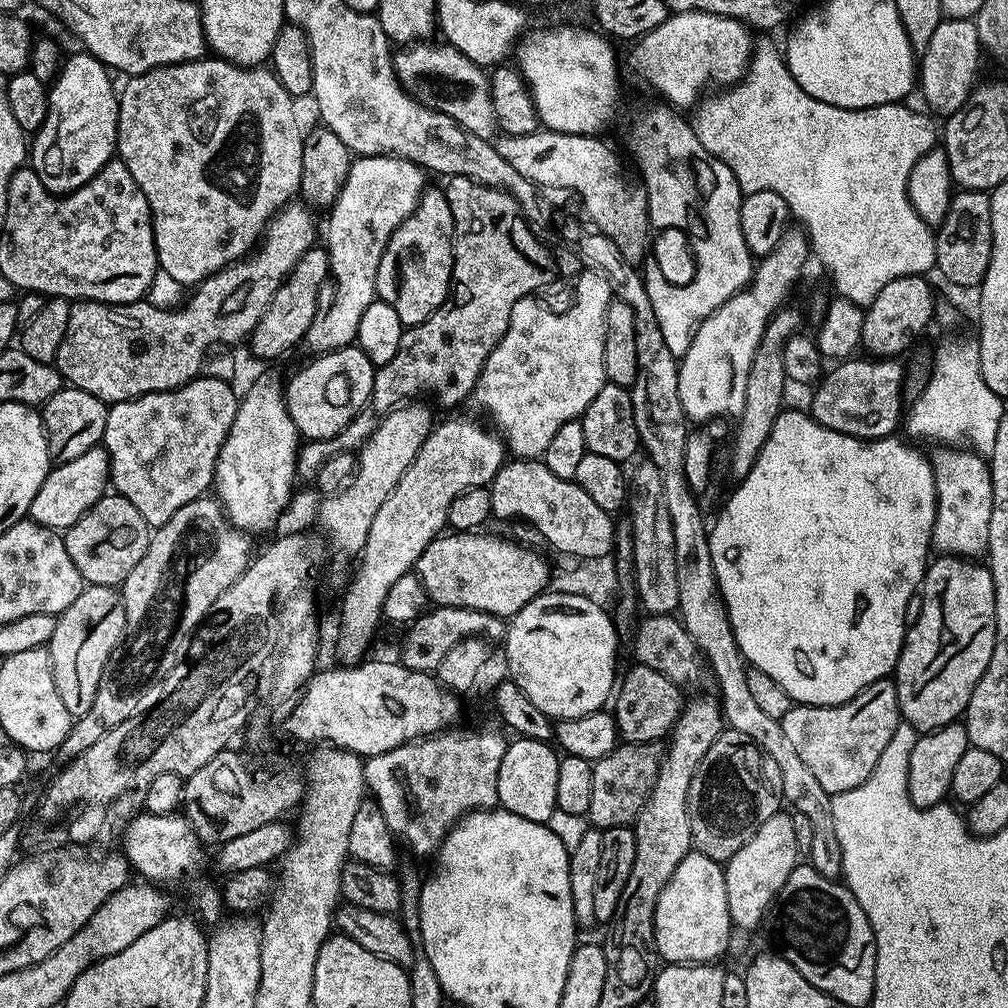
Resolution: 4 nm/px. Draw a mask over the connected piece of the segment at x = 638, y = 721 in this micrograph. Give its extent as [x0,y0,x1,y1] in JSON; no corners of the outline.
[614,663,685,744]

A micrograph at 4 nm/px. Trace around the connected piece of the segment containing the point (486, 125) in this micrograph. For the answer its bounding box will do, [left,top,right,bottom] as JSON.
[392,42,498,140]

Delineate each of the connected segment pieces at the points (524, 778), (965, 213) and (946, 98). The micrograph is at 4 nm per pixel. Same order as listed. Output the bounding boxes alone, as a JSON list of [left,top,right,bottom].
[[498,739,559,824],[935,190,992,289],[918,20,982,118]]

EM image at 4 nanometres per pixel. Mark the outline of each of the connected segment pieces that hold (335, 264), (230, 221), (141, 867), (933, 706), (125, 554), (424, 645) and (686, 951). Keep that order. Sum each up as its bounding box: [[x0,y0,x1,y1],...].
[[303,156,426,354],[116,58,304,286],[123,810,222,926],[894,555,996,734],[62,494,150,588],[399,606,508,673],[654,850,734,964]]

